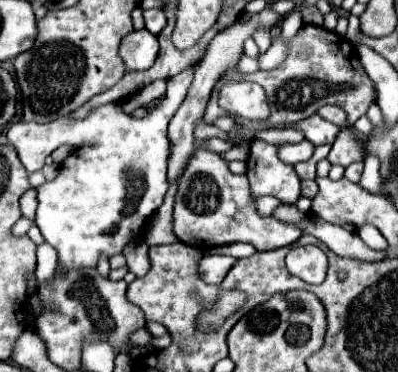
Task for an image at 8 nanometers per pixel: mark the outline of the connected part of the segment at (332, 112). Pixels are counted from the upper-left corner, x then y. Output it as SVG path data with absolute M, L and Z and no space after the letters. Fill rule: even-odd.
M325 105L319 109L319 115L335 125L347 125L347 113L341 109L341 107L335 107L335 105Z

